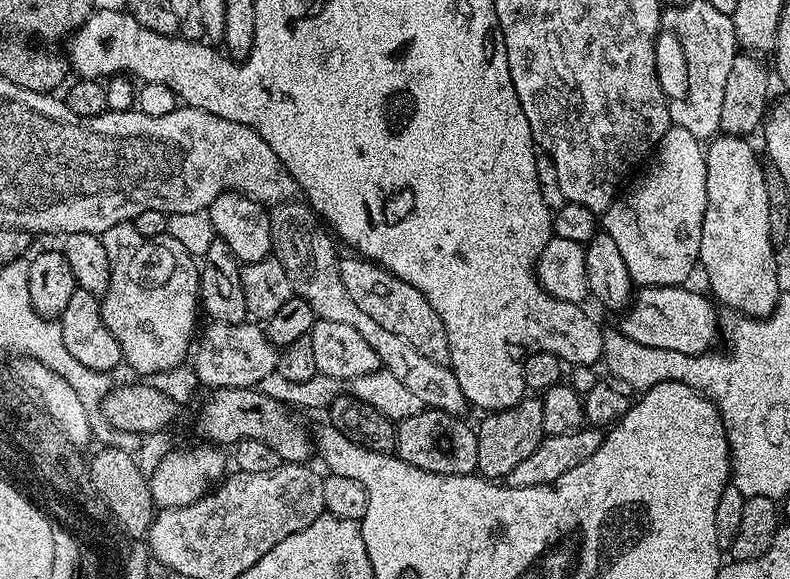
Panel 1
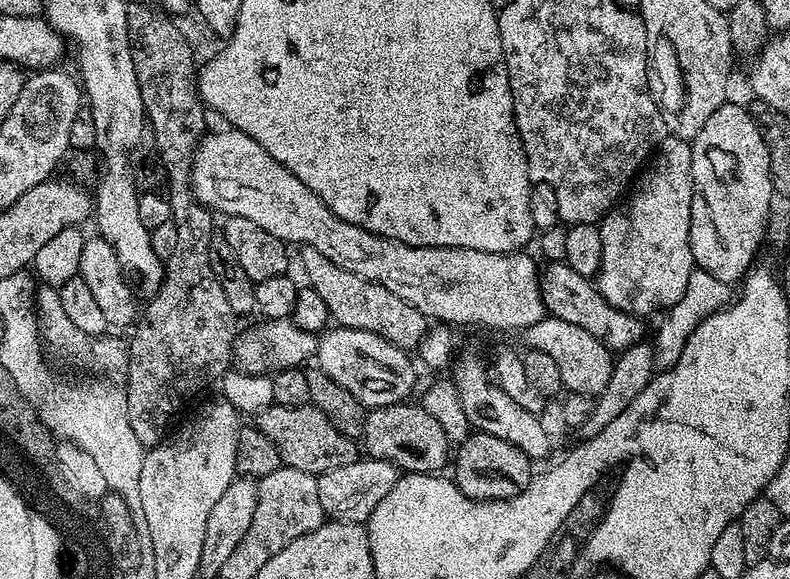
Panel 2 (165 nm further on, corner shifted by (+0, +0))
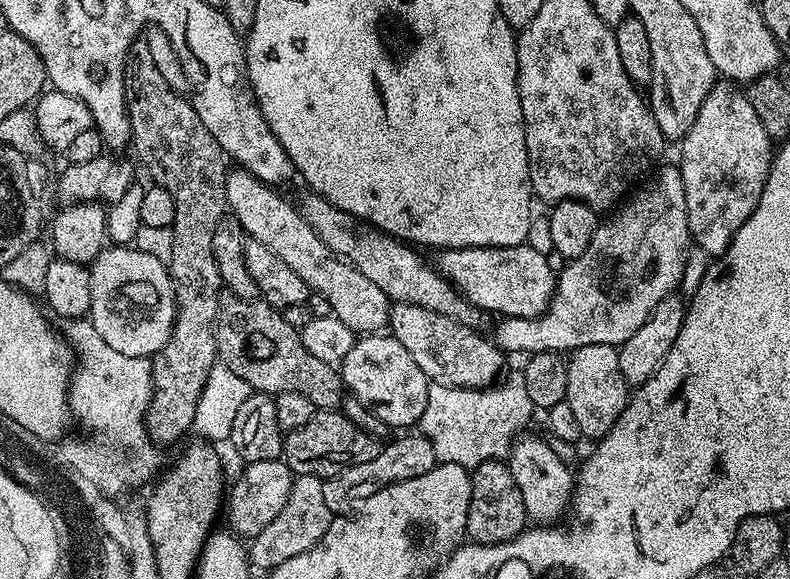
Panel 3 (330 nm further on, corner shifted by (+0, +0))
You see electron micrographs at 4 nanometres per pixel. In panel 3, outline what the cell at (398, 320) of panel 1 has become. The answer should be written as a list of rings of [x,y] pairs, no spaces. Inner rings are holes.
[[[233,167],[226,178],[227,211],[242,226],[245,237],[262,242],[273,254],[278,254],[302,282],[313,292],[324,295],[330,302],[332,315],[346,322],[350,330],[357,334],[380,334],[388,328],[388,315],[392,312],[393,301],[389,300],[362,270],[358,270],[347,260],[333,256],[332,252],[314,234],[310,222],[288,200],[279,196],[275,187],[266,185],[245,168]]]

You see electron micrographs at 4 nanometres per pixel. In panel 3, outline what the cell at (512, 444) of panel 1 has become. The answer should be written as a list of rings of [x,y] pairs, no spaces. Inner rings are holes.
[[[503,459],[484,461],[471,469],[470,475],[472,497],[466,518],[467,539],[478,544],[504,544],[525,531],[529,519],[522,490],[518,490],[518,482],[514,482],[514,474],[510,474],[507,463]]]

